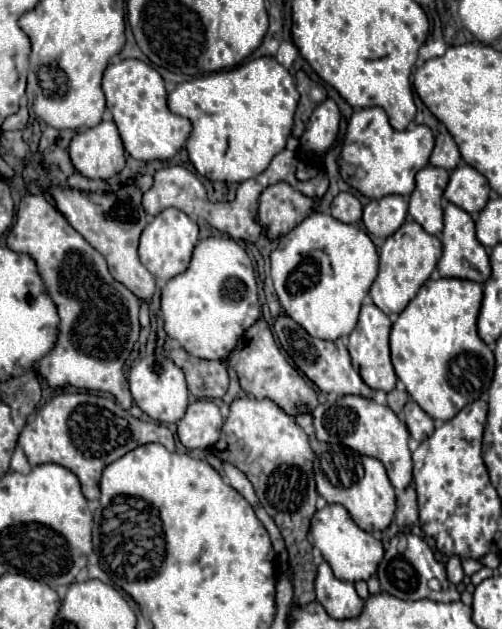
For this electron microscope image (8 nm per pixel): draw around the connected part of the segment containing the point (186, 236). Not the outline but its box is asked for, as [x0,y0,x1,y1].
[139,209,199,281]

